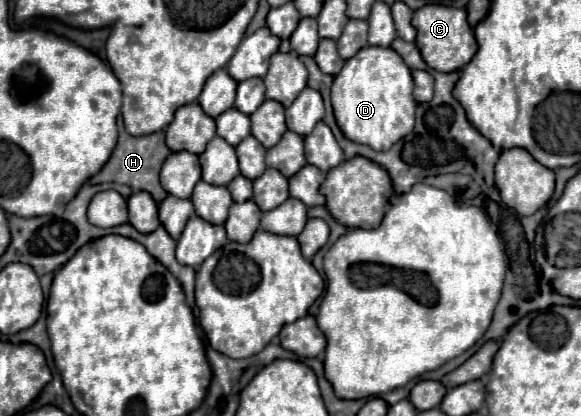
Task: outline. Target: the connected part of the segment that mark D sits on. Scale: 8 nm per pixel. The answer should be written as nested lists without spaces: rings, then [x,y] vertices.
[[[364,46],[354,58],[346,60],[342,72],[332,84],[334,116],[348,140],[366,144],[372,150],[390,150],[414,128],[416,102],[412,98],[414,82],[410,68],[392,48]]]

